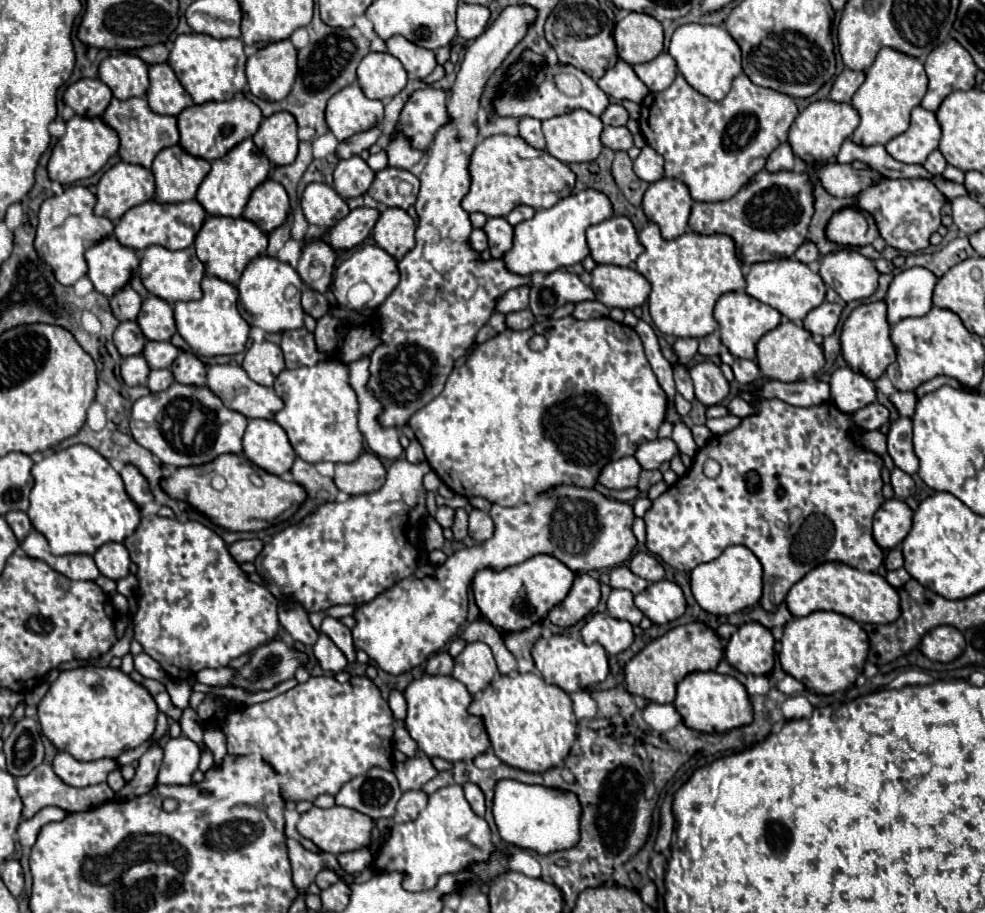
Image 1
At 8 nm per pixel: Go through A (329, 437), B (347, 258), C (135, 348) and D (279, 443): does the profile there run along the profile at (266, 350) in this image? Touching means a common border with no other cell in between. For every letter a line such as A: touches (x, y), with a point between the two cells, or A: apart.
A: touches (276, 376)
B: apart
C: apart
D: apart

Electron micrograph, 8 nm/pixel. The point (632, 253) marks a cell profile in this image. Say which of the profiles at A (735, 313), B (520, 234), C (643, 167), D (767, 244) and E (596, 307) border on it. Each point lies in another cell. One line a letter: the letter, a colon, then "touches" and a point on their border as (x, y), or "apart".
A: apart
B: touches (587, 229)
C: apart
D: apart
E: apart

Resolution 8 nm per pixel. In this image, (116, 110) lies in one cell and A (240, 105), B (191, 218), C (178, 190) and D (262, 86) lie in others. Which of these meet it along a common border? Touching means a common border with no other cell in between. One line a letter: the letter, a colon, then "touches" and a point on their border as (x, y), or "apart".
A: touches (177, 129)
B: apart
C: touches (162, 150)
D: apart

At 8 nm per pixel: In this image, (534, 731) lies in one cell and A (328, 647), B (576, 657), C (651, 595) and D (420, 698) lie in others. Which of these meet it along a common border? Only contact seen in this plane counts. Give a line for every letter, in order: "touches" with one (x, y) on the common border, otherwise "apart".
A: apart
B: touches (551, 683)
C: apart
D: touches (481, 720)

